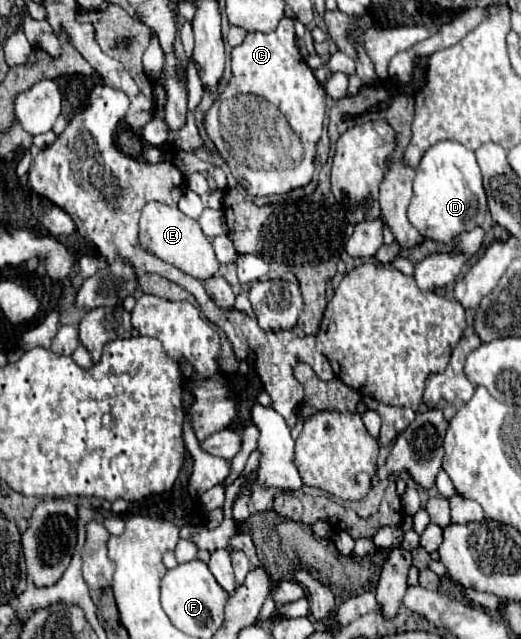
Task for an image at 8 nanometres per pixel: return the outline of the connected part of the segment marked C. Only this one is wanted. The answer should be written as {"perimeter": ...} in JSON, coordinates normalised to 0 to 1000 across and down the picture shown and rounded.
{"perimeter":[[[547,25],[516,53],[478,50],[466,69],[443,75],[443,103],[447,116],[440,131],[390,185],[393,207],[443,263],[443,272],[482,307],[551,304],[555,297],[593,288],[601,275],[605,228],[616,216],[624,185],[624,138],[570,78],[562,31]]]}

